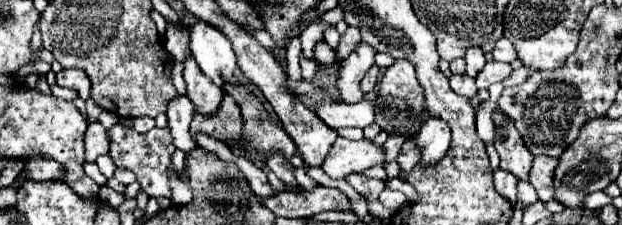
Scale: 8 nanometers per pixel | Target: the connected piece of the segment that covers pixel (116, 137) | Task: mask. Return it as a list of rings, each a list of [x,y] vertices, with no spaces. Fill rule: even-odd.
[[[120,121],[108,131],[110,135],[110,157],[114,159],[116,167],[130,169],[136,177],[142,189],[148,193],[148,197],[170,197],[170,165],[172,165],[172,153],[176,151],[172,143],[170,127],[164,129],[150,129],[148,133],[138,133]]]

